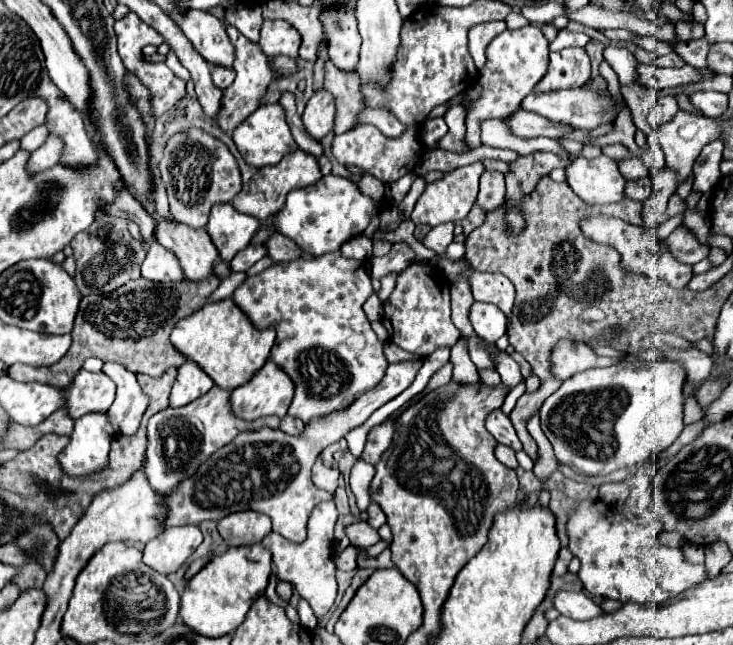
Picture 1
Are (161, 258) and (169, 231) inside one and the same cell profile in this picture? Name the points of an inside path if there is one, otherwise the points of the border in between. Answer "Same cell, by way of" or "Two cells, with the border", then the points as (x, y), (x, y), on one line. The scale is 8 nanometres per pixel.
Two cells, with the border (156, 242), (160, 243), (163, 247), (169, 249), (169, 251), (173, 251), (173, 253), (175, 253), (182, 267), (184, 273), (184, 280)

